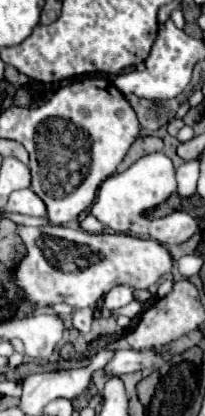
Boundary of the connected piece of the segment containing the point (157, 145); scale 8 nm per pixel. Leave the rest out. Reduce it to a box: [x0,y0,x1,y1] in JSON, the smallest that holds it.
[117,136,163,172]

